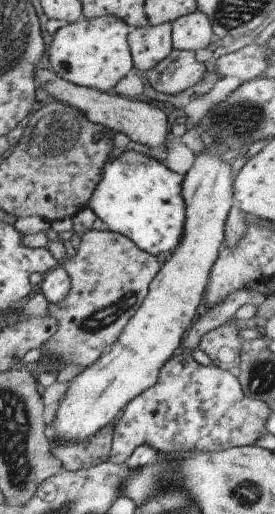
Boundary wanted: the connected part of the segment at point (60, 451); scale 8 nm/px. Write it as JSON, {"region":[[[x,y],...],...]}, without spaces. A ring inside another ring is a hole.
{"region":[[[120,418],[105,425],[97,435],[79,443],[55,443],[50,441],[55,457],[63,463],[63,470],[76,472],[97,467],[107,462],[110,457],[115,427]]]}

